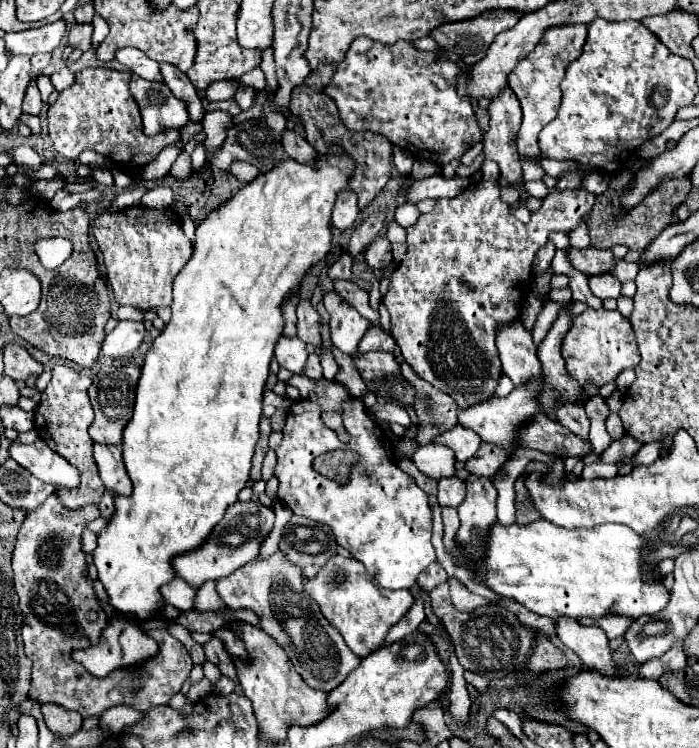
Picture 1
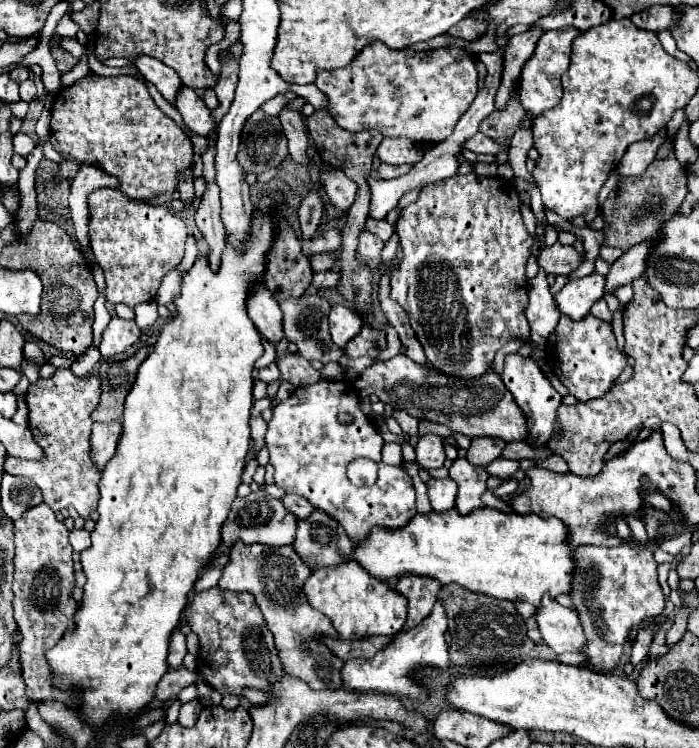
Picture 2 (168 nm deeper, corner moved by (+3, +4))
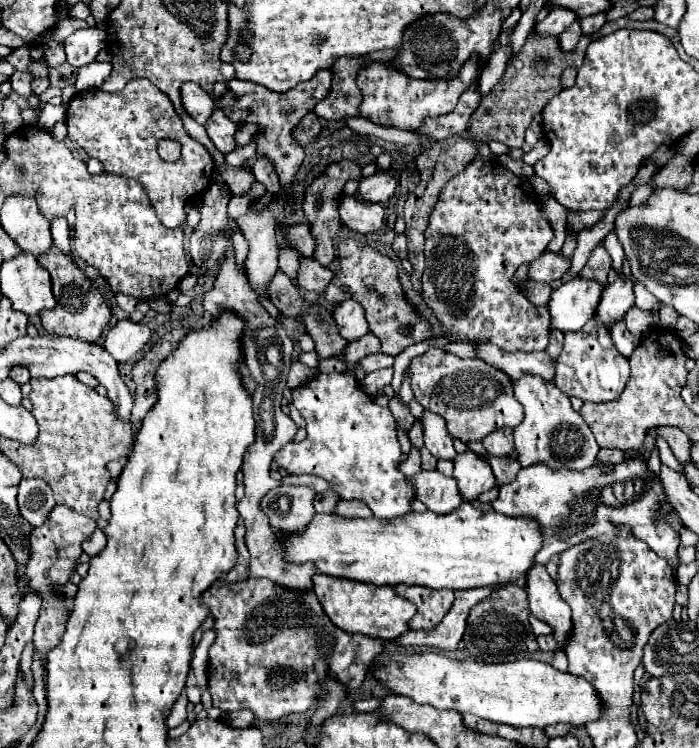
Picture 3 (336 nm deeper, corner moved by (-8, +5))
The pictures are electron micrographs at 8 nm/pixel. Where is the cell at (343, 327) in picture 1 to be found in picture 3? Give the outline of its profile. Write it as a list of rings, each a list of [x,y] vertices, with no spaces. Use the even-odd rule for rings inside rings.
[[[345,300],[343,304],[337,304],[337,308],[333,310],[333,316],[335,316],[335,322],[339,326],[339,334],[345,340],[353,342],[353,340],[359,340],[365,334],[369,334],[365,312],[363,312],[359,302]]]

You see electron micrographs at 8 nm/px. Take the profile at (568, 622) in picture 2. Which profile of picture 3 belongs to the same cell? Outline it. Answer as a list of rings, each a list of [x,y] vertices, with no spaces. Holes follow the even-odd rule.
[[[535,564],[527,574],[527,596],[529,596],[529,610],[539,620],[547,622],[553,628],[553,636],[557,640],[557,650],[565,650],[571,640],[571,608],[559,596],[559,590],[547,570],[541,564]]]

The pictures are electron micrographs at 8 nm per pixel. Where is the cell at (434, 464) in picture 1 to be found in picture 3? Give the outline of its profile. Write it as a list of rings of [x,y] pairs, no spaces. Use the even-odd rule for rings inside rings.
[[[423,412],[421,416],[423,428],[425,428],[425,448],[437,458],[437,460],[453,460],[457,456],[453,448],[453,438],[447,432],[445,420],[437,414]]]

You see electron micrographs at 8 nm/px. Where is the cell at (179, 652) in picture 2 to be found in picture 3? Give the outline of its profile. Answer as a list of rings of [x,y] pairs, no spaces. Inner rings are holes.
[[[183,688],[179,700],[177,700],[177,702],[173,704],[173,708],[171,708],[171,714],[167,716],[167,726],[169,726],[169,728],[179,726],[179,724],[187,718],[187,710],[185,710],[185,706],[187,706],[187,688]]]

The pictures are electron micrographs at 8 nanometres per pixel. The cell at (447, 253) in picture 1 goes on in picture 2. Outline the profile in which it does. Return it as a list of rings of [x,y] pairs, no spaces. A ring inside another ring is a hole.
[[[476,173],[456,175],[456,177],[450,177],[450,179],[438,181],[434,185],[426,185],[426,189],[422,189],[420,197],[412,205],[408,205],[408,207],[404,207],[400,211],[396,233],[400,237],[400,245],[404,249],[404,257],[402,257],[402,265],[392,275],[392,293],[390,295],[392,295],[394,301],[398,301],[410,313],[412,327],[416,331],[418,341],[422,343],[422,347],[426,351],[428,363],[436,365],[436,369],[440,369],[440,371],[444,371],[448,375],[472,379],[472,377],[488,371],[488,365],[492,363],[496,351],[502,345],[506,345],[508,339],[518,337],[524,341],[524,344],[531,343],[530,327],[528,327],[528,319],[526,319],[526,313],[524,313],[526,305],[528,305],[528,293],[526,293],[526,285],[528,283],[526,283],[524,269],[526,269],[526,261],[528,261],[530,247],[532,247],[534,239],[532,239],[532,235],[528,233],[528,229],[526,229],[526,225],[522,221],[518,191],[510,183],[512,181],[502,179],[502,177],[482,177],[482,175],[476,175]]]

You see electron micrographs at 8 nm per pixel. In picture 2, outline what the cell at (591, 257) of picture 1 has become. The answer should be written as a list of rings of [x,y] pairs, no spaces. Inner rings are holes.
[[[558,241],[552,247],[544,247],[538,255],[540,269],[552,275],[568,275],[576,271],[580,263],[582,263],[582,257],[576,253],[576,249],[562,245]]]

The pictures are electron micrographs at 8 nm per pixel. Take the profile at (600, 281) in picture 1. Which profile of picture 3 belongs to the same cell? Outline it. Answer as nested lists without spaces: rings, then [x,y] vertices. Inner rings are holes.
[[[577,276],[565,282],[561,288],[553,290],[547,304],[551,326],[561,332],[581,330],[587,320],[595,316],[595,308],[599,306],[599,296],[603,294],[603,288],[605,286],[597,280],[585,280]]]

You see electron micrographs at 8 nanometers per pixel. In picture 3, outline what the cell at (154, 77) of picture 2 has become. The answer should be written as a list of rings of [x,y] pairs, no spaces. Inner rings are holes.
[[[191,82],[183,84],[181,88],[181,104],[185,112],[199,124],[205,124],[207,118],[211,116],[211,110],[215,108],[215,102],[211,100],[211,96],[201,86]]]

